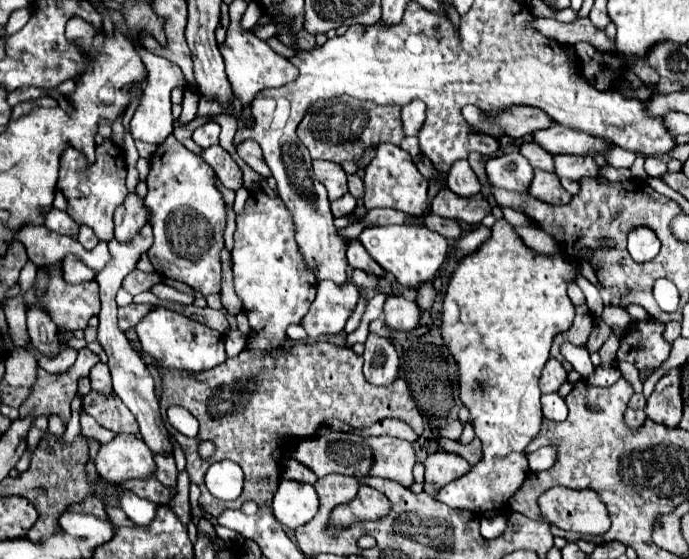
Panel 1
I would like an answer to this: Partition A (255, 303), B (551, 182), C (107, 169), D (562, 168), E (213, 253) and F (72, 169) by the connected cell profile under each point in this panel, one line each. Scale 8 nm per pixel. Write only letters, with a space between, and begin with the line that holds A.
A
B
C F
D
E

